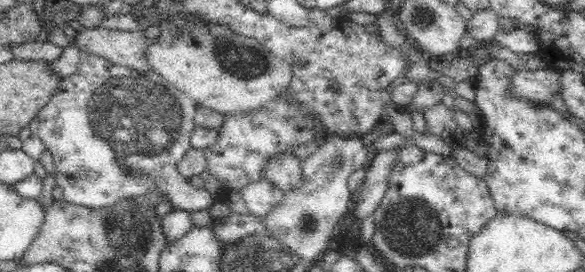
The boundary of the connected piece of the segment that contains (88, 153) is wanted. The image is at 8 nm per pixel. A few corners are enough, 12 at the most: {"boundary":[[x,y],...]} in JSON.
{"boundary":[[80,51],[28,123],[66,202],[222,197],[176,166],[199,106]]}

